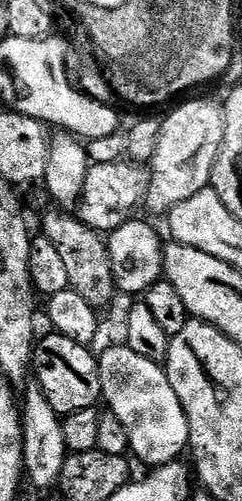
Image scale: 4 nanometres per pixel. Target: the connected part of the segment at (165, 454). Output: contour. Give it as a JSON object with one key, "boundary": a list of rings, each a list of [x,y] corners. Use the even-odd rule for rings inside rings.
{"boundary":[[[128,344],[100,351],[98,362],[103,400],[126,428],[130,451],[137,453],[138,460],[146,462],[149,468],[178,461],[180,454],[190,449],[189,425],[166,367],[139,356]]]}

